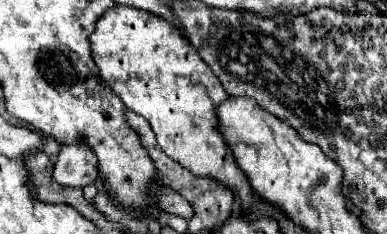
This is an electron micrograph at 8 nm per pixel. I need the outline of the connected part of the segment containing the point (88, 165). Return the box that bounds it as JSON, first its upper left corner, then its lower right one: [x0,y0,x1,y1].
[53,144,98,188]

